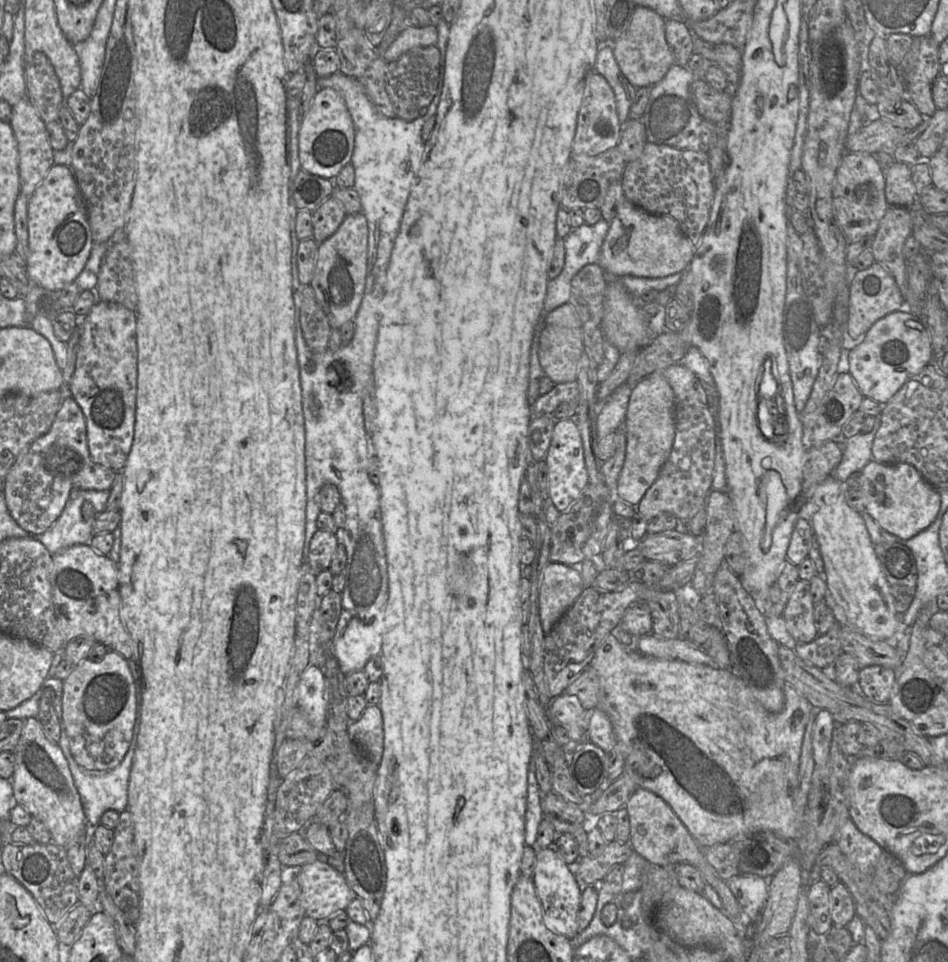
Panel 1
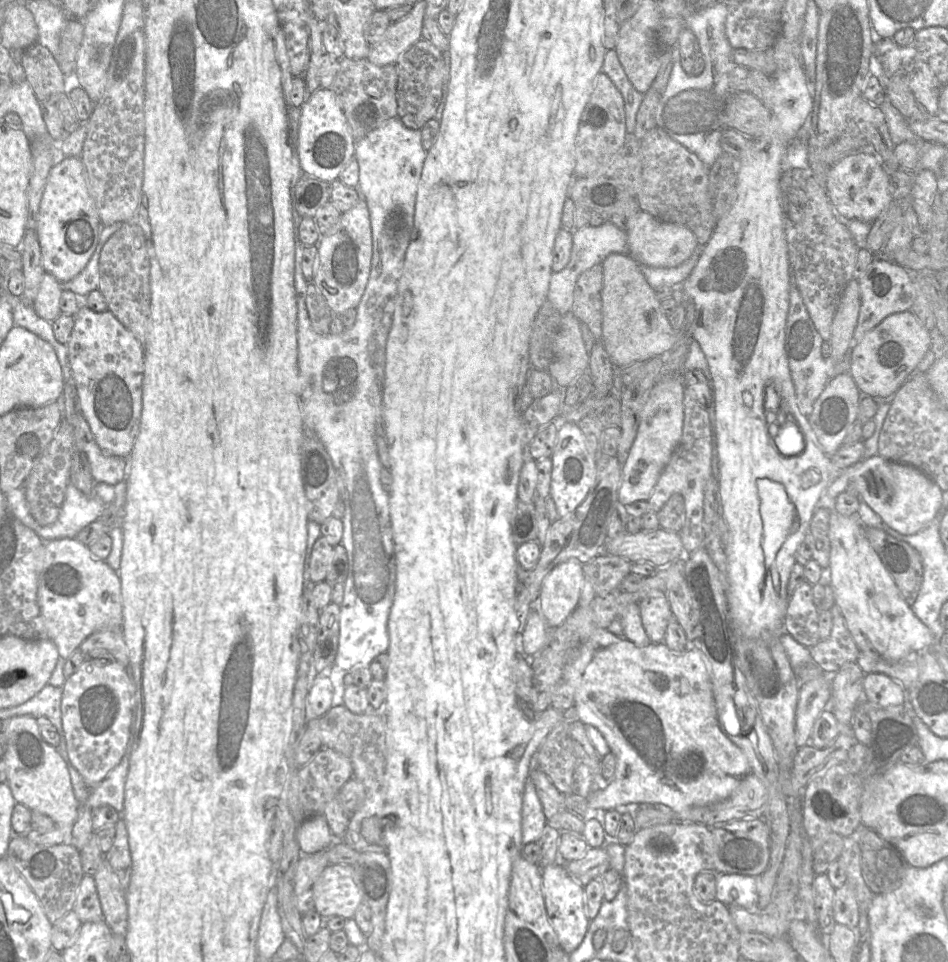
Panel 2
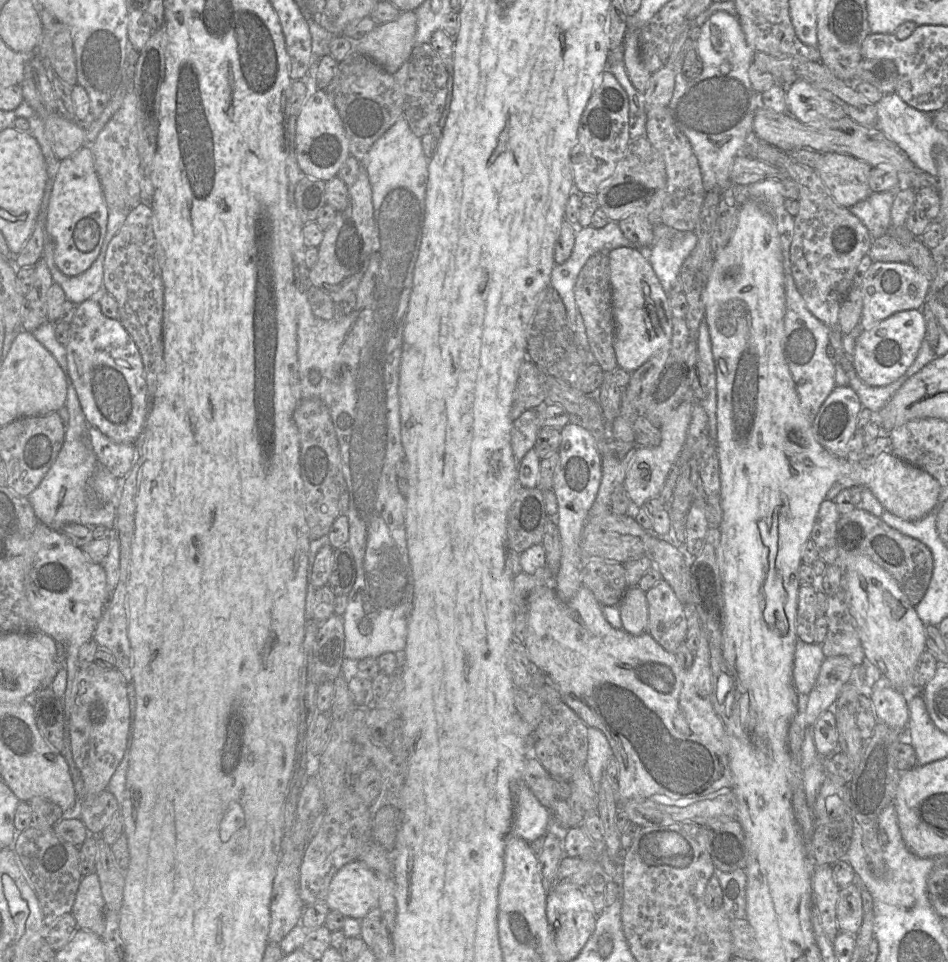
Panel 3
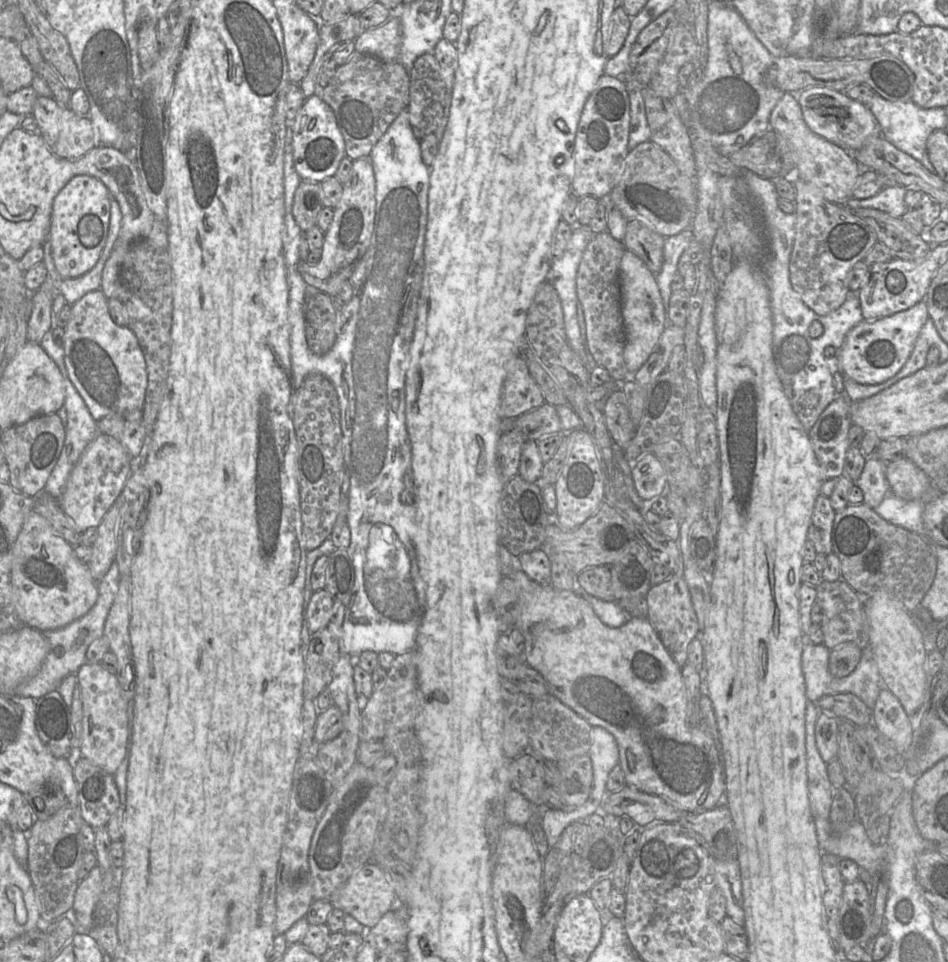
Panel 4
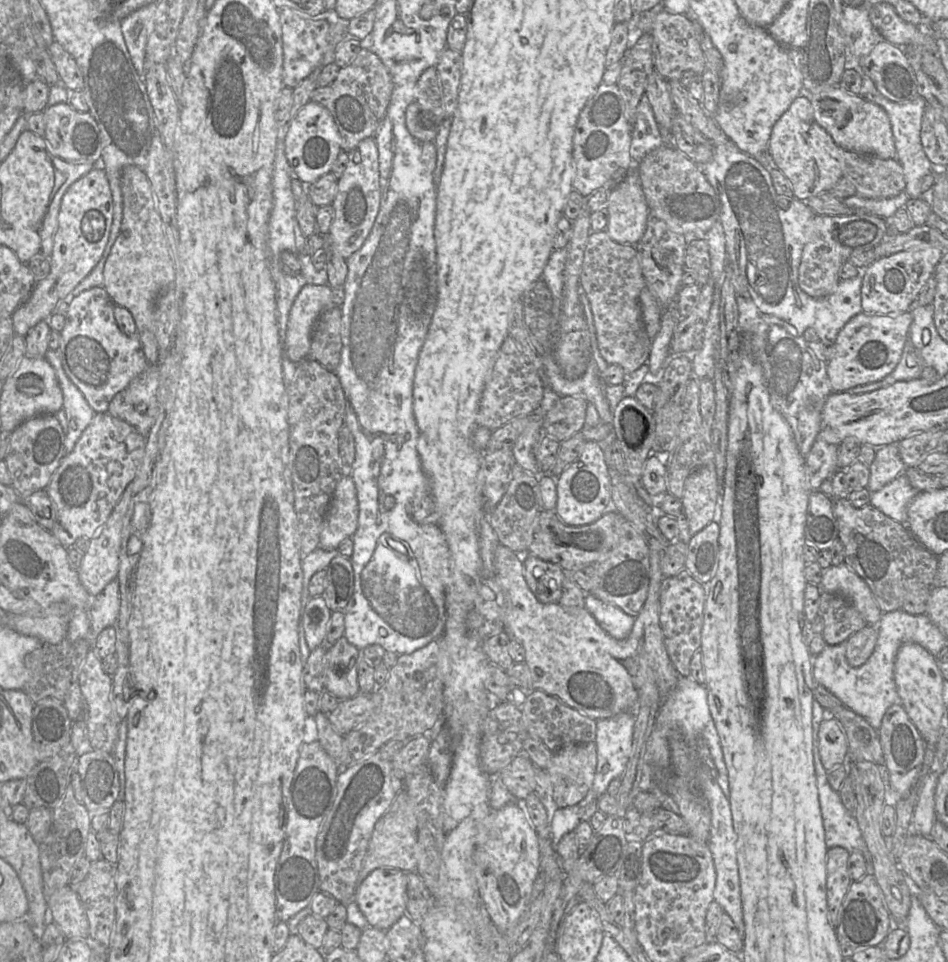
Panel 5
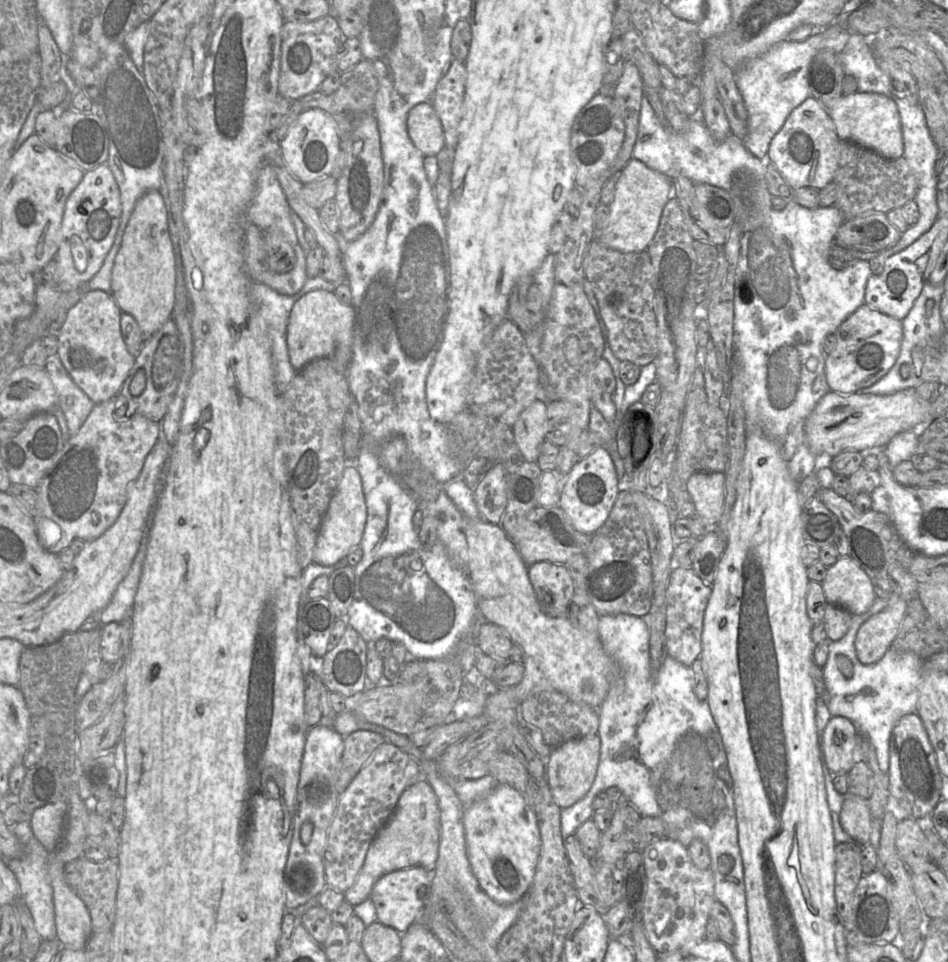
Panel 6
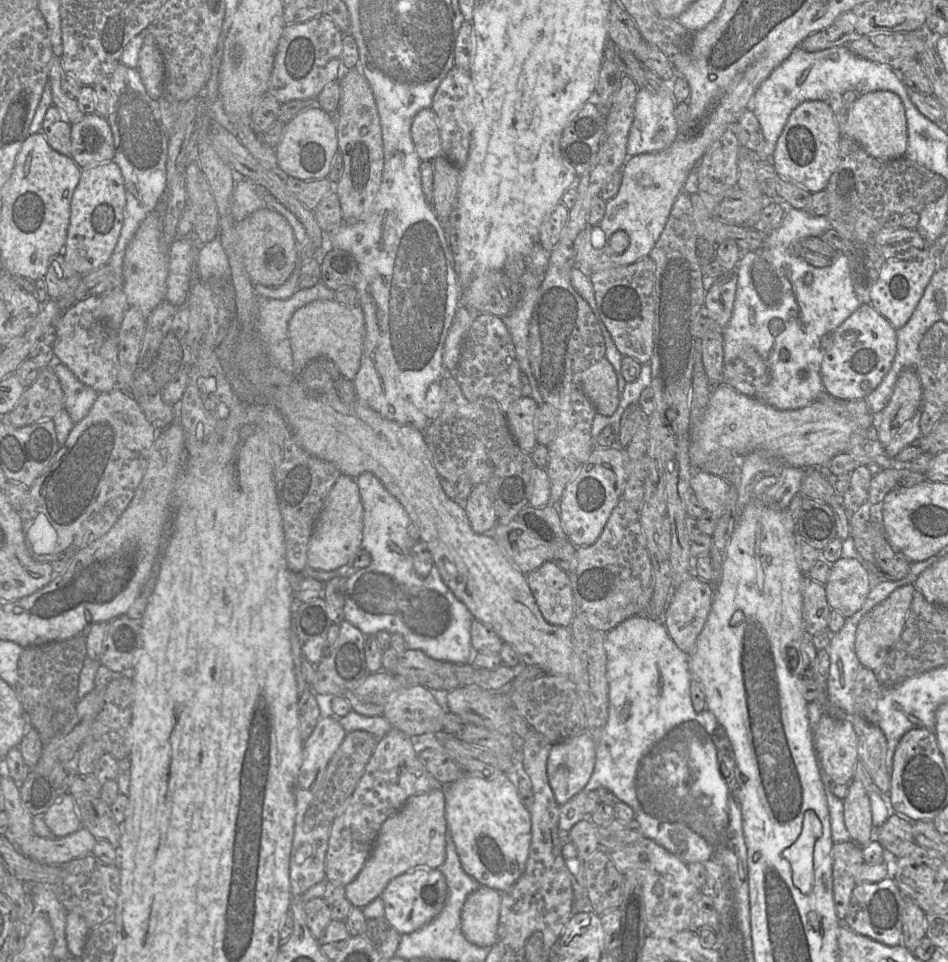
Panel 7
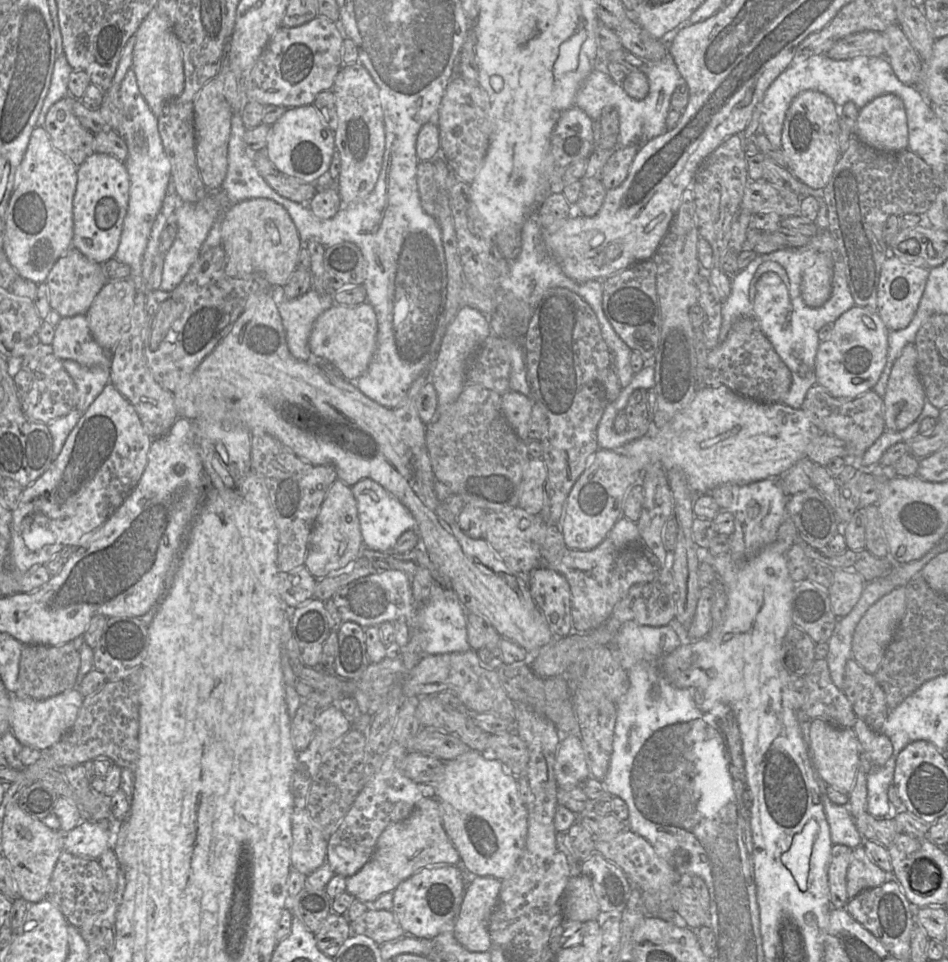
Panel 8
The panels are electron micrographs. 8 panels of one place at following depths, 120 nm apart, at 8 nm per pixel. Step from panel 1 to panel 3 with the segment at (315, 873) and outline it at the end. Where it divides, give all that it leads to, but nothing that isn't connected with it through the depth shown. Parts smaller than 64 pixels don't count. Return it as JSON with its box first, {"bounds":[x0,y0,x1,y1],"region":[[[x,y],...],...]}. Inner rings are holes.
{"bounds":[324,860,378,920],"region":[[[359,860],[345,864],[333,876],[324,902],[330,910],[361,920],[378,906],[376,873]]]}

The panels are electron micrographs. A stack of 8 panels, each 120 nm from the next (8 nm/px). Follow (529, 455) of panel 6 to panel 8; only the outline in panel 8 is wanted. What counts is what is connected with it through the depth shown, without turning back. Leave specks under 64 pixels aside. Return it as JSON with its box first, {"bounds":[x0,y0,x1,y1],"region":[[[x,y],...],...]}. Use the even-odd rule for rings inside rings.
{"bounds":[501,390,534,442],"region":[[[509,390],[501,395],[503,414],[515,434],[528,442],[528,429],[534,400],[525,395]]]}

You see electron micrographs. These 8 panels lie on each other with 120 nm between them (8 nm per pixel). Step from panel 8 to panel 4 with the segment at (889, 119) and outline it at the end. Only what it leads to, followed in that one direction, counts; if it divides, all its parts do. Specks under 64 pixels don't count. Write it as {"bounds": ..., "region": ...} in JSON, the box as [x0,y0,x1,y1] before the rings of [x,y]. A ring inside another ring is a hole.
{"bounds":[794,87,881,151],"region":[[[809,87],[794,96],[799,102],[803,119],[809,129],[847,151],[857,151],[869,137],[881,134],[879,124],[868,106],[852,100],[845,92],[824,87]]]}

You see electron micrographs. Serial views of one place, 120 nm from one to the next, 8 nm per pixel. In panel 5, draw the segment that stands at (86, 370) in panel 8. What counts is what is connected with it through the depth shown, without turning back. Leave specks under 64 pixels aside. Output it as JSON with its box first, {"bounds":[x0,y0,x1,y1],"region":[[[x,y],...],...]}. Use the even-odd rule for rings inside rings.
{"bounds":[45,349,95,454],"region":[[[48,349],[45,359],[55,371],[63,394],[63,407],[67,419],[68,432],[65,434],[65,454],[70,453],[82,432],[91,422],[95,412],[89,406],[83,394],[67,377],[61,362],[59,351]]]}

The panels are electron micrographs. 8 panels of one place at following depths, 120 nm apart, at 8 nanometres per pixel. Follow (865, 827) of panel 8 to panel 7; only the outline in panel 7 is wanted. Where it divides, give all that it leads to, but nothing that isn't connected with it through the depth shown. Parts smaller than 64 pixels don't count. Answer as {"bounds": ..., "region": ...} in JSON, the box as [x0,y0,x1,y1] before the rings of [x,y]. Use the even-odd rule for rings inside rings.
{"bounds":[873,814,917,859],"region":[[[894,814],[879,828],[874,828],[873,839],[881,843],[888,859],[907,856],[917,844],[913,835],[913,823],[903,814]]]}

